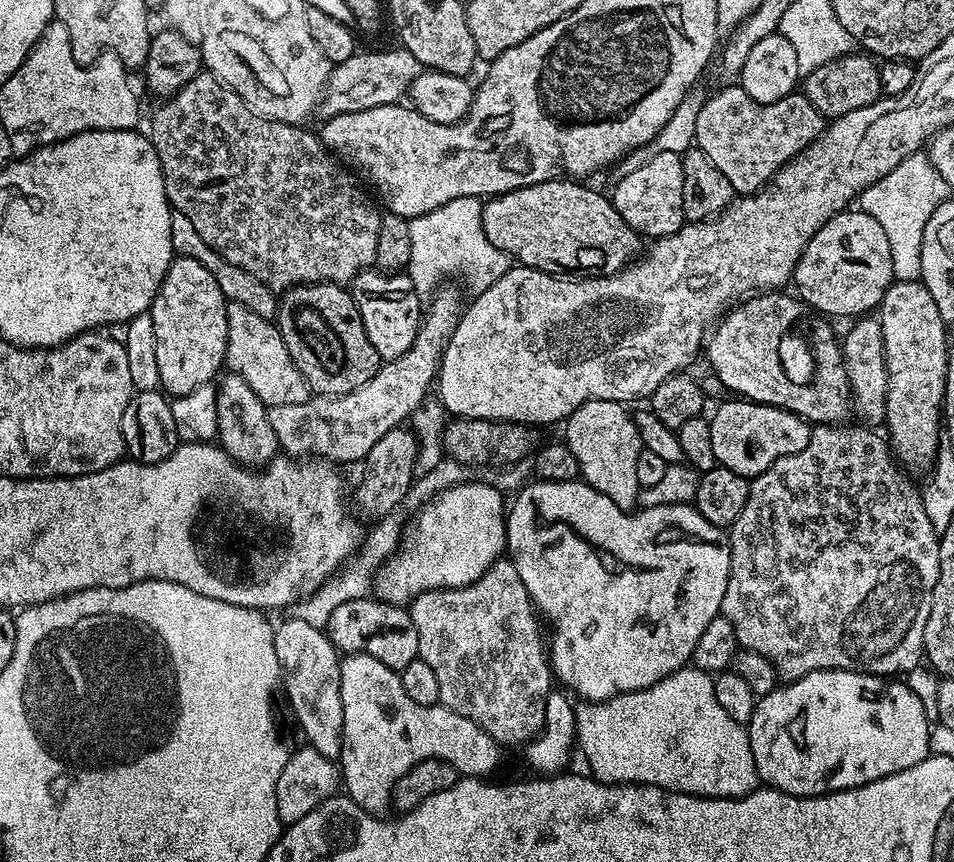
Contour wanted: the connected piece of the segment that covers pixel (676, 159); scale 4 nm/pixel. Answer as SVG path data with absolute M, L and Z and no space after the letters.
M656 152L645 164L632 168L610 191L610 199L614 210L622 214L622 222L630 226L644 238L659 238L677 232L685 224L682 210L682 156L676 152Z

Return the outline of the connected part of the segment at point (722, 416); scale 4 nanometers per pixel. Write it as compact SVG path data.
M728 398L724 405L710 416L710 443L714 445L714 458L721 468L734 470L749 478L762 474L778 458L806 450L813 425L790 410L769 404L756 404L753 400Z

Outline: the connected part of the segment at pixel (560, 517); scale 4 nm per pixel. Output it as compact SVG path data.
M577 478L570 482L546 482L537 479L536 484L528 484L516 496L516 501L511 501L510 507L506 512L506 523L508 526L508 543L506 545L507 559L514 562L514 566L518 566L518 574L522 574L522 586L526 586L528 597L539 615L552 627L552 644L550 640L550 663L552 665L552 674L557 681L560 680L565 684L563 687L569 693L577 692L584 702L599 702L608 700L611 696L619 696L622 692L633 692L634 690L642 690L654 686L654 682L658 682L662 678L666 678L670 674L674 674L680 668L685 667L691 661L694 654L694 646L698 646L698 638L702 638L702 630L706 630L706 626L710 626L710 622L714 622L716 616L721 615L720 607L722 606L722 598L726 594L726 582L730 582L730 558L732 557L732 541L729 533L725 529L714 526L714 522L706 522L706 518L702 518L702 514L692 504L667 504L666 506L654 506L653 508L641 507L639 511L625 510L614 506L614 502L610 502L610 498L606 498L606 494L602 494L598 490L594 490L589 484L584 483L583 479Z

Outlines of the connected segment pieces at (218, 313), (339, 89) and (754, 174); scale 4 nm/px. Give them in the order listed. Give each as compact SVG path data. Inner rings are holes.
M185 256L173 259L150 309L160 388L169 397L190 394L190 390L212 384L221 375L228 354L228 306L214 274L202 262Z
M401 46L386 52L357 51L346 62L335 65L329 73L328 87L318 109L319 115L328 119L342 113L358 113L360 110L399 103L423 72L421 63Z
M739 86L720 88L705 99L698 114L694 133L695 147L701 148L726 174L733 193L751 194L760 191L775 177L776 171L795 158L803 148L808 148L823 134L825 117L797 90L773 104L754 102L750 94Z

